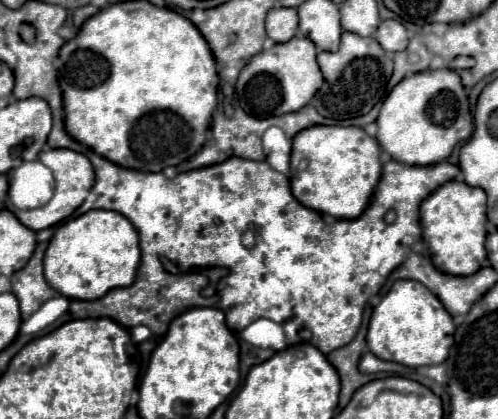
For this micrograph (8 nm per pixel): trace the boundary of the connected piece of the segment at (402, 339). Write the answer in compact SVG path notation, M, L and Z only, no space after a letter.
M397 280L383 300L373 308L367 330L367 346L381 360L417 368L441 364L453 344L453 332L453 320L433 292L415 280Z

